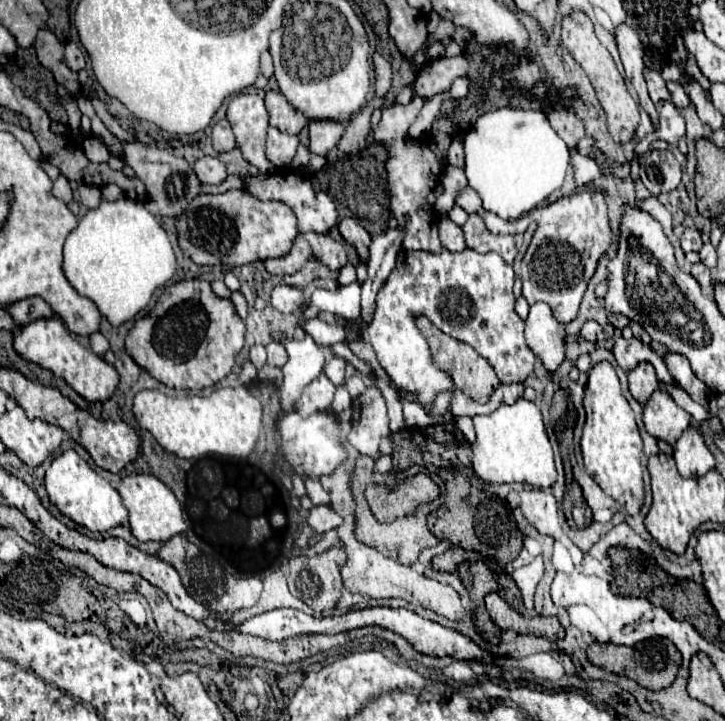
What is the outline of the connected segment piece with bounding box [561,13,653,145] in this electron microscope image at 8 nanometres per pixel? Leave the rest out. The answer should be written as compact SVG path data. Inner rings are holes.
M571 13L567 17L563 17L563 45L567 47L567 51L573 55L573 59L583 67L583 71L587 73L587 77L591 79L591 85L595 87L595 93L597 93L597 99L607 115L607 125L609 125L609 133L611 137L615 139L615 143L629 143L633 137L635 137L635 129L637 129L637 139L643 139L647 133L653 133L653 123L649 119L649 115L645 111L641 111L641 123L639 123L639 111L637 111L637 103L633 101L633 97L627 93L627 87L625 87L625 81L621 77L623 73L623 67L621 67L621 61L619 61L619 53L617 53L617 45L615 45L615 39L611 33L607 33L597 21L595 21L595 31L593 31L593 25L589 21L589 17L585 13ZM597 33L597 37L595 37ZM601 43L607 47L603 47ZM617 67L619 71L617 71Z

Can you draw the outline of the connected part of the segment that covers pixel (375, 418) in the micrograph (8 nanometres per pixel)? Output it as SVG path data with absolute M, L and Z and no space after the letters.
M369 387L363 395L359 395L359 409L355 411L351 425L353 427L347 437L349 443L361 455L379 459L379 441L385 435L385 431L389 431L389 417L385 399L377 387Z

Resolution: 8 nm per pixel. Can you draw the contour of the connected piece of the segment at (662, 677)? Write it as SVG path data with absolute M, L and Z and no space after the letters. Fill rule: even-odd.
M649 639L649 641L641 641L635 647L623 647L623 645L613 645L613 643L591 643L587 647L587 659L597 665L603 667L611 673L619 673L625 675L629 679L633 679L635 683L639 683L645 689L651 691L659 691L669 687L675 677L677 677L677 669L681 665L681 653L677 651L677 647L669 641L669 639Z

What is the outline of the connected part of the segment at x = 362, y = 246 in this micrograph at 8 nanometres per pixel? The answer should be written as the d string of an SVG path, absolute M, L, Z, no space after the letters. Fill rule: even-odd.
M351 217L341 219L341 223L339 223L339 233L341 233L341 237L343 237L347 243L351 243L351 245L357 249L361 261L367 261L367 259L369 259L371 235L369 235L355 219L351 219Z

